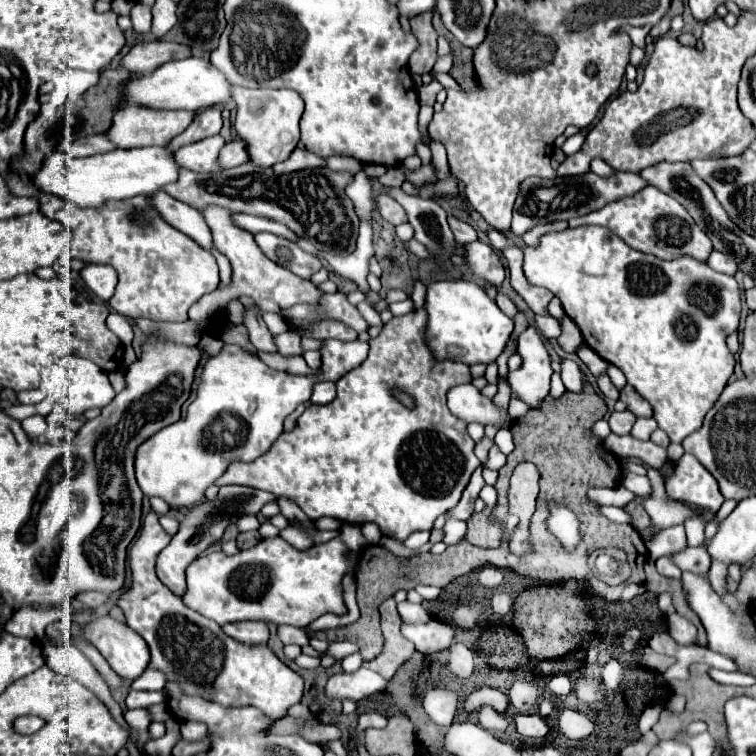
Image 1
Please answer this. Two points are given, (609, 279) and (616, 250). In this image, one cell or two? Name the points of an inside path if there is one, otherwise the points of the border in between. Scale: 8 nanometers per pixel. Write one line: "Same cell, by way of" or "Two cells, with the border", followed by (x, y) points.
Same cell, by way of (612, 265)

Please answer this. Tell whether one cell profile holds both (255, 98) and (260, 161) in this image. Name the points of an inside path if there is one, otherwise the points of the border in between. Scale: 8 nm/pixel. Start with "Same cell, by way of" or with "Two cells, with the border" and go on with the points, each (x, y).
Same cell, by way of (255, 130)

